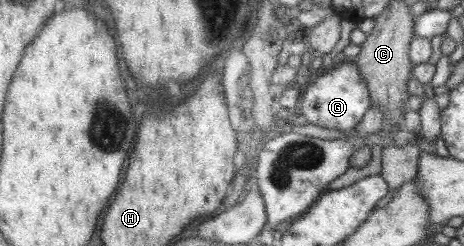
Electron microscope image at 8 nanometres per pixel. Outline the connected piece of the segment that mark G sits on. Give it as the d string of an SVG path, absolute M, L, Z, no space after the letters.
M341 63L321 70L308 79L303 99L294 113L304 115L307 123L329 130L352 130L363 121L369 108L369 95L365 81L360 77L356 64Z

